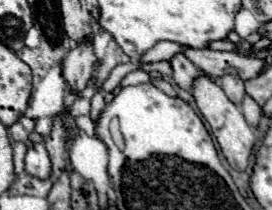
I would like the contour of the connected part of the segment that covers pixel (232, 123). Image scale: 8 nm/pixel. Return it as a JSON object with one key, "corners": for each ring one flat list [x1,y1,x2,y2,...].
{"corners":[[198,76,194,80,194,88,192,88,192,96,196,100,196,106,200,108,202,116,208,120,208,124,212,126,212,134,216,136,218,144,220,144,220,150,224,152,226,160,230,162,230,166,234,170,244,170,248,166,248,158,252,154,252,148,254,148,254,142,256,142,256,136,254,136,254,130,250,128,250,124,246,122,246,118,242,116,240,108,224,94,224,90,214,82,210,80,210,76]]}

